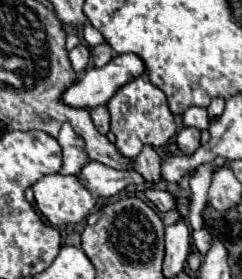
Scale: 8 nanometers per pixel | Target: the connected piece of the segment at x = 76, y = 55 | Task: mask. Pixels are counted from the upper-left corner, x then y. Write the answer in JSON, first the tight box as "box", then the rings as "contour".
{"box":[69,44,91,74],"contour":[[[79,44],[79,46],[75,46],[75,48],[69,52],[69,62],[71,62],[71,66],[73,66],[73,70],[75,70],[77,74],[87,68],[89,56],[91,56],[91,54],[89,54],[89,48],[87,48],[85,44]]]}

